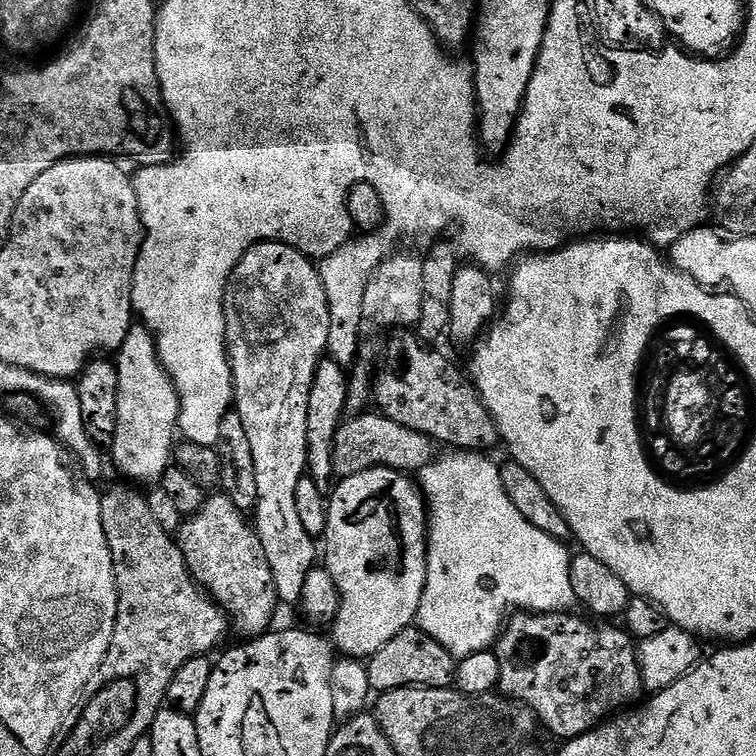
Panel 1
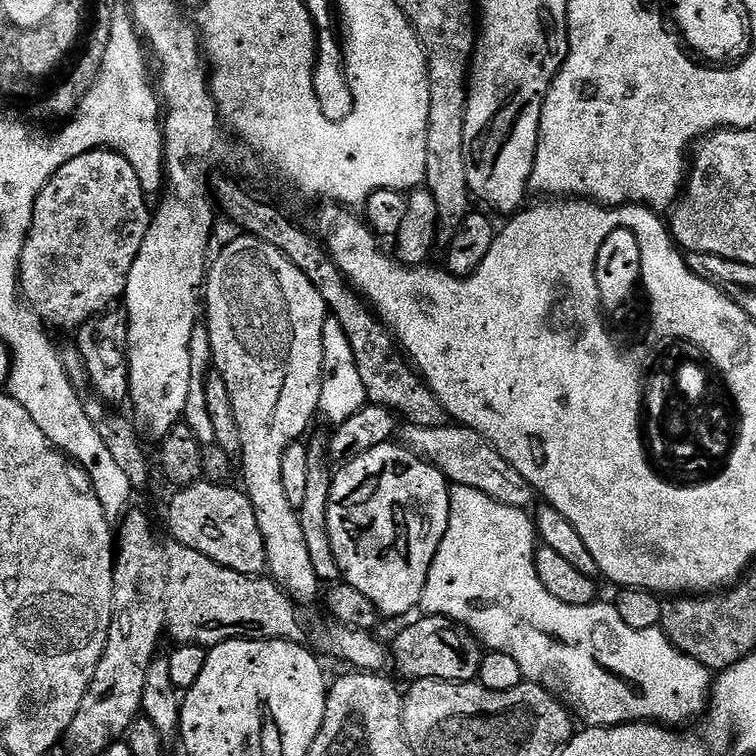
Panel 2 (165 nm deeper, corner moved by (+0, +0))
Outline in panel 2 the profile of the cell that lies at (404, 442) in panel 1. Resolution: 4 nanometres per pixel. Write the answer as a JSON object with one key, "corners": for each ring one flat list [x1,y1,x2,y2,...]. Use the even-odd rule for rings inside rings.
{"corners":[[445,422,436,428,408,424,405,427,403,443,411,448,417,456,435,464,446,479,455,486,470,486,472,490,482,490,498,502,515,508,531,509,534,504,534,493,530,482,498,454,495,446,482,434,472,428,465,428,455,422],[533,499,533,500,532,500]]}

